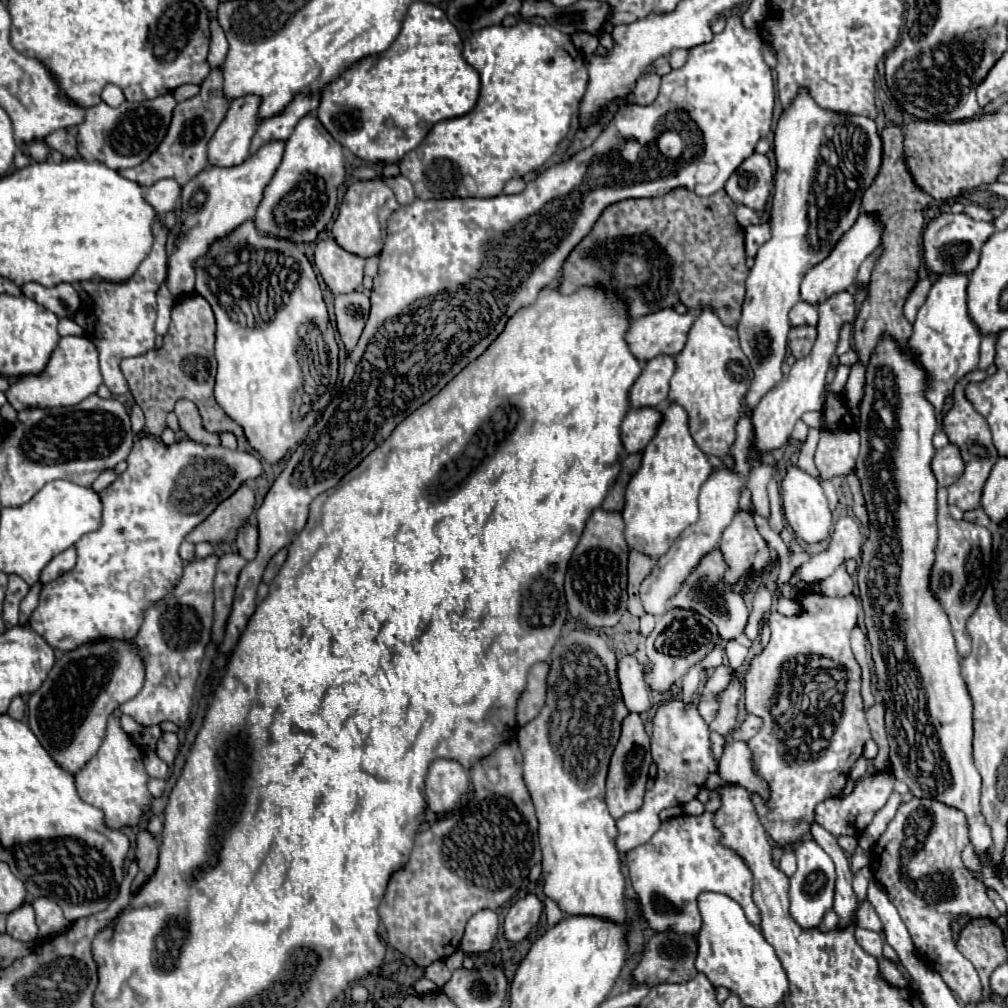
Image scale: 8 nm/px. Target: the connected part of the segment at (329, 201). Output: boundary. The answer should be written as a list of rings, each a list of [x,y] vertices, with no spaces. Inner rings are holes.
[[[305,116],[295,126],[291,138],[285,142],[283,160],[265,186],[263,200],[257,208],[255,222],[257,232],[273,234],[275,238],[289,240],[295,244],[309,244],[317,240],[317,234],[333,218],[337,206],[337,188],[345,178],[343,148],[333,136],[321,126],[315,116]]]

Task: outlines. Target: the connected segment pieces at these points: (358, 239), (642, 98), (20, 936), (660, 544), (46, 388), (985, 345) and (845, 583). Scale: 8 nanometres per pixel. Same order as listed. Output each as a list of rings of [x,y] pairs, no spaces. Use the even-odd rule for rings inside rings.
[[[381,178],[353,182],[345,192],[343,202],[339,204],[339,214],[331,228],[335,242],[343,250],[349,250],[351,254],[357,254],[361,258],[377,256],[385,242],[385,222],[397,208],[399,204],[395,200],[393,190]]]
[[[645,74],[643,78],[639,78],[637,86],[633,88],[635,102],[639,106],[653,104],[657,94],[659,94],[659,84],[661,84],[661,76],[657,76],[657,74]]]
[[[29,902],[7,916],[7,934],[21,942],[31,942],[37,938],[37,924],[35,924],[35,910]]]
[[[669,402],[669,406],[661,410],[661,416],[657,434],[643,452],[641,468],[627,484],[625,508],[621,512],[629,548],[645,552],[653,558],[663,556],[679,534],[697,522],[697,496],[705,484],[705,478],[713,472],[711,462],[689,434],[689,416],[685,408],[677,402]]]
[[[65,336],[53,350],[45,370],[41,374],[27,374],[15,380],[5,392],[9,404],[19,412],[25,408],[53,408],[53,406],[73,406],[95,394],[101,384],[97,350],[87,338]]]
[[[989,334],[981,340],[981,358],[979,358],[979,368],[989,368],[995,358],[995,340],[997,334]]]
[[[839,566],[827,580],[821,582],[821,592],[825,596],[849,596],[853,588],[855,588],[855,582],[845,572],[845,566]]]

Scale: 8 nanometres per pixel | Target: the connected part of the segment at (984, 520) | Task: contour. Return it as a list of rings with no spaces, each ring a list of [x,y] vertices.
[[[975,508],[975,510],[971,510],[971,512],[965,512],[963,518],[965,518],[967,522],[979,524],[979,526],[989,526],[989,524],[991,524],[991,520],[989,520],[989,516],[985,514],[983,508]]]

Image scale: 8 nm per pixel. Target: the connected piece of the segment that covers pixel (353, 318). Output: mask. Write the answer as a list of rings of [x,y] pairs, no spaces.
[[[351,292],[335,298],[335,322],[345,350],[351,352],[361,336],[361,330],[369,316],[369,296],[363,292]]]

